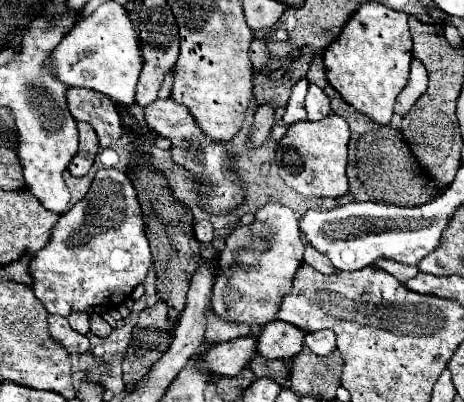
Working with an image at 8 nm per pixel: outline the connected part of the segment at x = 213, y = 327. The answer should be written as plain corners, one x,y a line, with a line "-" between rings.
214,313
208,315
208,331
206,331
206,341
210,343
222,343
222,341
230,341
242,335
248,335
250,327
248,325
236,325
236,323
226,323
214,317

